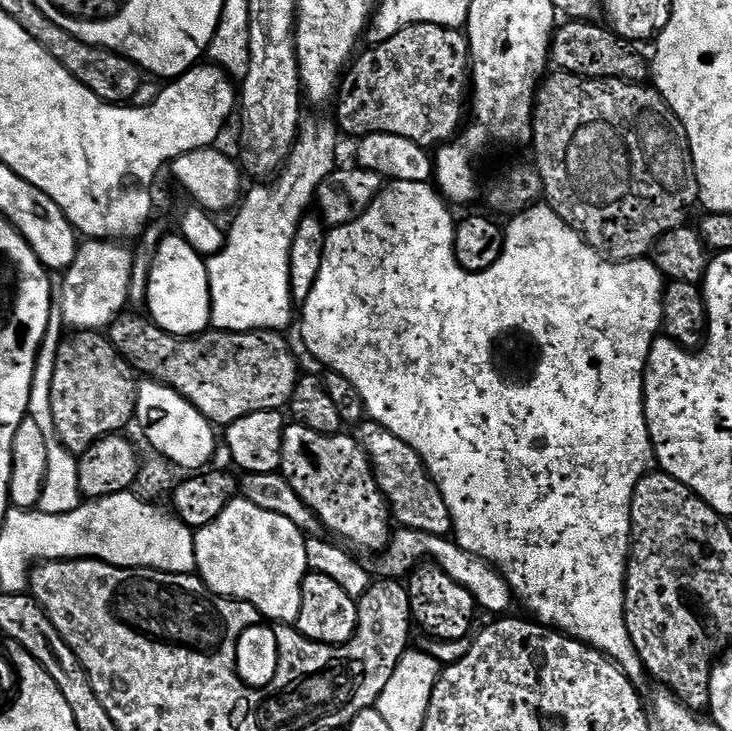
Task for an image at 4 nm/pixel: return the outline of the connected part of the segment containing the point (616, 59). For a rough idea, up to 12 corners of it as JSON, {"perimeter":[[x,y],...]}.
{"perimeter":[[569,19],[550,60],[587,80],[639,85],[650,64],[611,28]]}

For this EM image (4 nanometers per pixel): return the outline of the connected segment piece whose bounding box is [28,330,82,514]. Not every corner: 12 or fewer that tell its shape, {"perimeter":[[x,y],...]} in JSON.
{"perimeter":[[49,330],[30,386],[28,416],[46,437],[38,511],[82,503],[77,453],[58,438],[52,383],[62,336]]}

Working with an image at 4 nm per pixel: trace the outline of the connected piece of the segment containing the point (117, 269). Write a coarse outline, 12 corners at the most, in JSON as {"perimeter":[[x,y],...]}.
{"perimeter":[[88,238],[58,294],[72,330],[129,307],[133,249]]}

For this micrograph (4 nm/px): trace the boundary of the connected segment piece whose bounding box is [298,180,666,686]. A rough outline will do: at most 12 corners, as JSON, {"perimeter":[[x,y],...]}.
{"perimeter":[[431,183],[300,336],[525,613],[646,680],[651,259],[547,202],[467,272]]}

